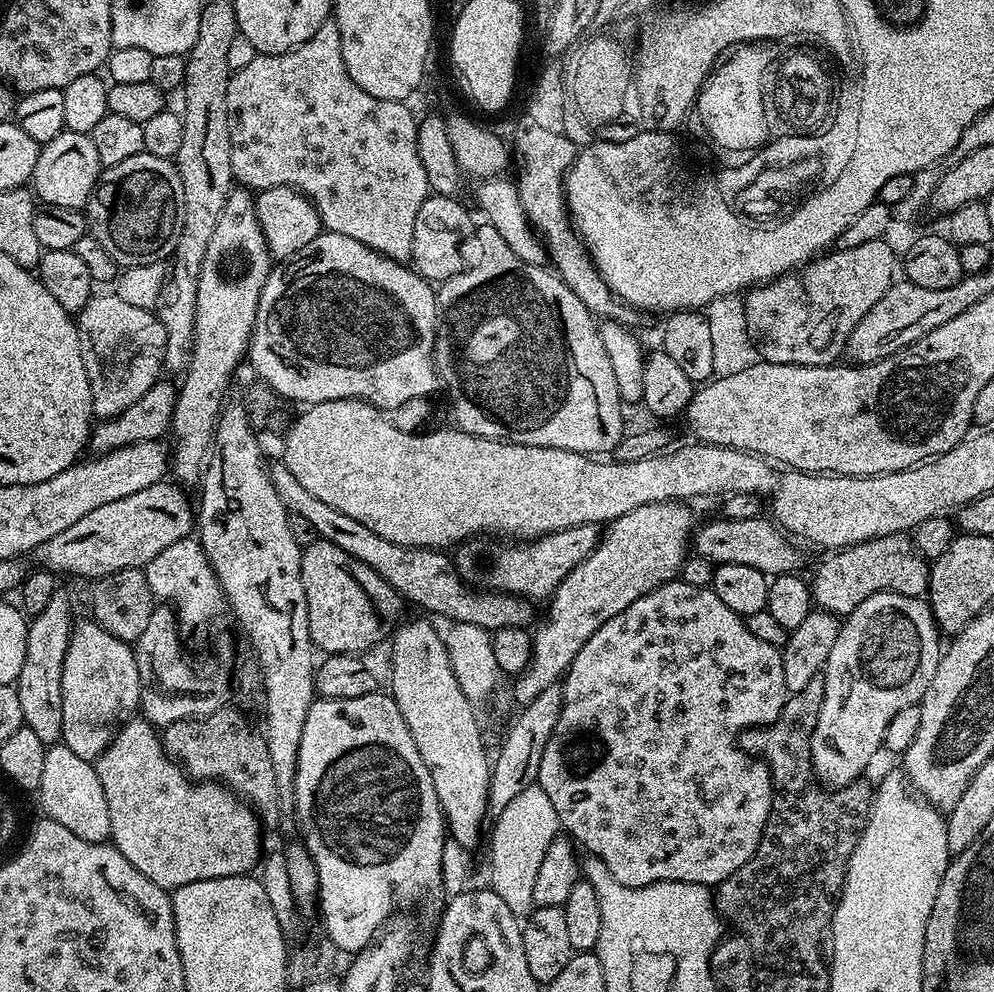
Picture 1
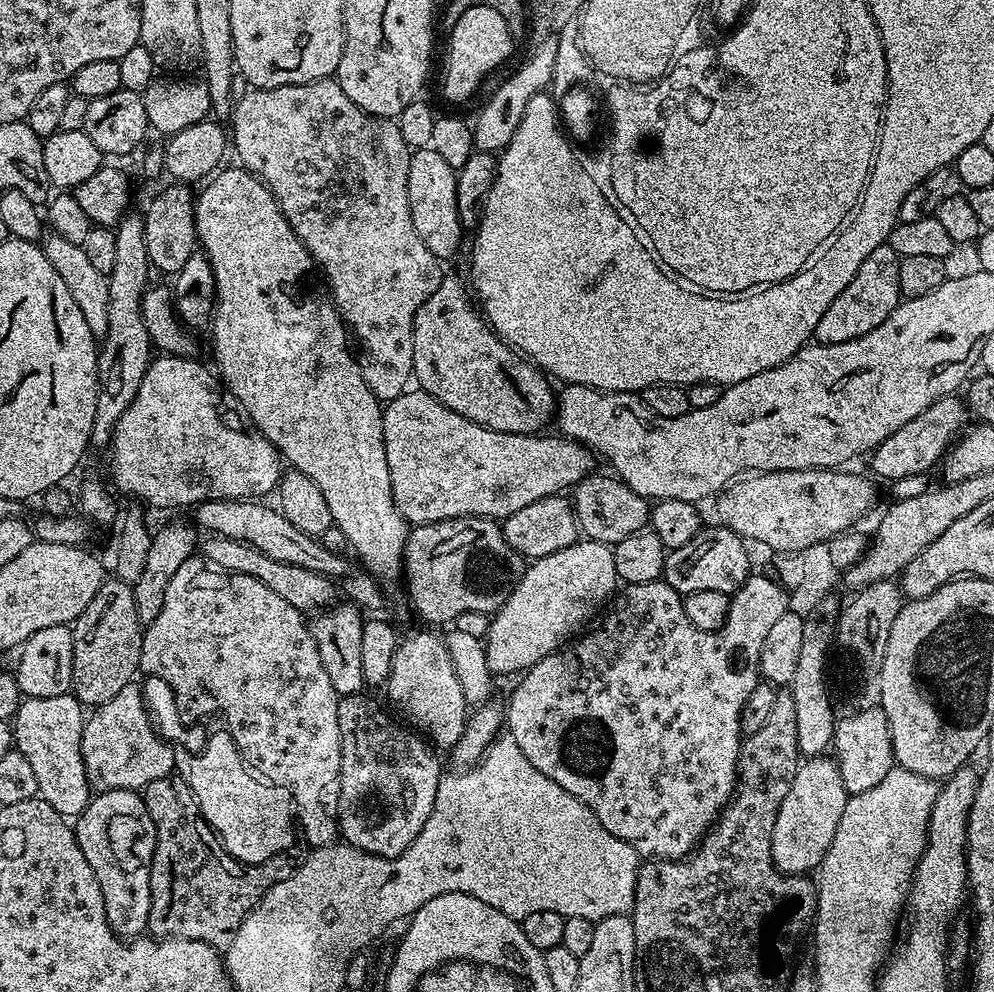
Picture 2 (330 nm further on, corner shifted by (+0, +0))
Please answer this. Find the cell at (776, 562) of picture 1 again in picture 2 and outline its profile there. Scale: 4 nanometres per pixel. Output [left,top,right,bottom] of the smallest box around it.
[571,474,650,546]

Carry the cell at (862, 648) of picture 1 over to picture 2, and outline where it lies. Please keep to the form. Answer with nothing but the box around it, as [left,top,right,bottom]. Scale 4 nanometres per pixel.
[772,755,849,874]

